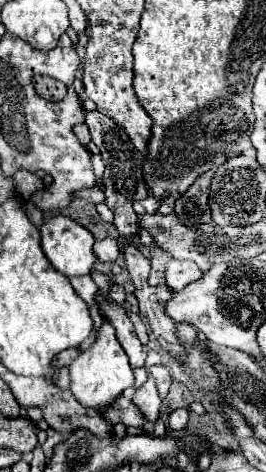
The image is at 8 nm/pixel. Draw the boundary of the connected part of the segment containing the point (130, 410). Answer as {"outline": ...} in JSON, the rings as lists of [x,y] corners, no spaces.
{"outline":[[[122,395],[122,399],[118,399],[118,407],[114,407],[114,411],[102,413],[106,419],[110,419],[110,423],[122,423],[126,427],[144,427],[146,419],[142,415],[142,411]]]}

